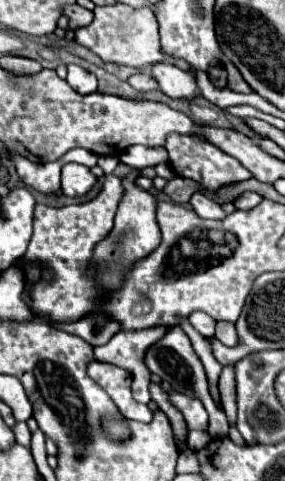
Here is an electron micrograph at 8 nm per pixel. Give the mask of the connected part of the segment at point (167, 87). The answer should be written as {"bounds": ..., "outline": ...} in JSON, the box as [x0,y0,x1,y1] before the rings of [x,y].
{"bounds":[147,61,201,99],"outline":[[[163,61],[163,65],[147,67],[147,73],[157,79],[159,89],[173,99],[197,99],[201,95],[193,71],[181,71],[173,63]]]}

